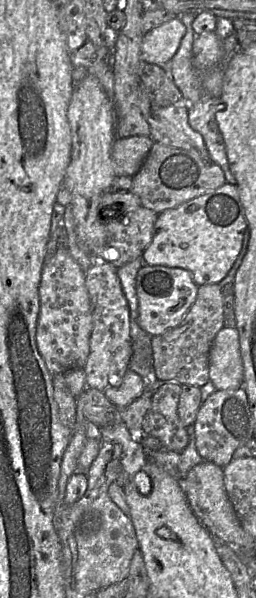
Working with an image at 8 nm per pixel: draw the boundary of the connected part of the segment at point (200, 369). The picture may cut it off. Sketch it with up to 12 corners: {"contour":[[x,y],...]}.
{"contour":[[219,284],[152,336],[152,381],[201,388],[224,327]]}

